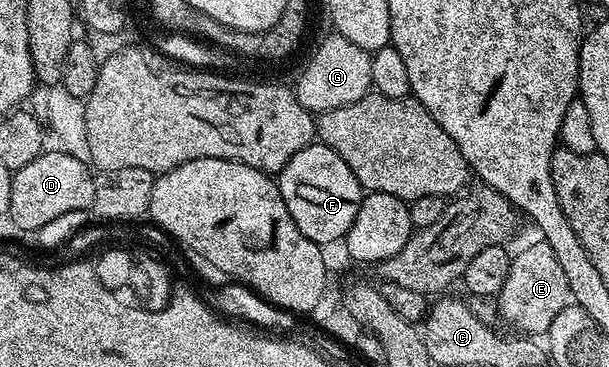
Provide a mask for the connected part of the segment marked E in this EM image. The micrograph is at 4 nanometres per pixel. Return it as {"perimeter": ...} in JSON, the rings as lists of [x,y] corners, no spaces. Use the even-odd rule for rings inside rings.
{"perimeter":[[[544,241],[537,242],[528,244],[519,255],[511,258],[508,281],[504,281],[504,289],[496,297],[501,322],[511,323],[515,327],[513,330],[518,333],[549,331],[552,317],[572,303],[564,269],[560,269],[560,261],[556,261],[552,245]]]}

